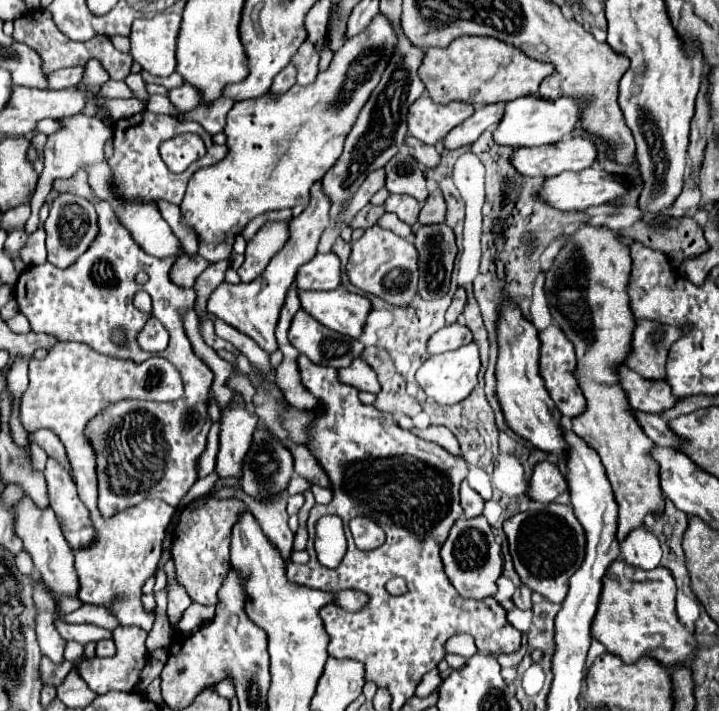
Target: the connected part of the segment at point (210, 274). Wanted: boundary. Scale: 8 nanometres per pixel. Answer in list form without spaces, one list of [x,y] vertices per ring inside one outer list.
[[[218,262],[218,264],[210,264],[198,278],[196,278],[196,284],[194,284],[194,292],[196,292],[196,304],[194,304],[194,310],[198,314],[200,320],[206,320],[206,316],[210,314],[206,310],[206,298],[210,294],[210,290],[214,290],[214,286],[218,286],[218,282],[222,282],[222,276],[226,272],[226,262]]]

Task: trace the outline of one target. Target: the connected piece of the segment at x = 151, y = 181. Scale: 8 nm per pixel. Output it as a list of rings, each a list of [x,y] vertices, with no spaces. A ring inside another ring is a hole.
[[[146,110],[146,112],[136,114],[134,118],[114,122],[114,156],[108,162],[110,162],[110,170],[114,170],[114,186],[118,186],[118,198],[122,198],[122,202],[134,200],[134,202],[154,202],[156,204],[160,200],[166,200],[170,204],[180,204],[190,176],[208,164],[220,162],[224,156],[226,156],[226,146],[214,144],[212,134],[206,132],[200,124],[180,122],[172,116],[162,116],[162,114],[154,114],[154,112]],[[176,132],[196,132],[202,136],[204,144],[208,144],[206,156],[200,158],[198,162],[192,162],[188,166],[188,170],[182,174],[168,172],[168,168],[164,166],[164,162],[158,154],[160,142],[170,138]]]

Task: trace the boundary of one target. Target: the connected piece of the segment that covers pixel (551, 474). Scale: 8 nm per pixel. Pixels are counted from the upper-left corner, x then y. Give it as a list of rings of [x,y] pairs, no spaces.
[[[544,460],[534,466],[526,496],[536,502],[548,504],[548,502],[554,502],[566,488],[568,484],[564,474],[550,460]]]

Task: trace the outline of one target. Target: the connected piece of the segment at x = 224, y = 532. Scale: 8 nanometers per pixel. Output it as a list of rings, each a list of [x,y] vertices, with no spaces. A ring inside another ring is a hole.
[[[220,480],[216,486],[196,500],[194,510],[182,510],[180,520],[176,524],[176,538],[172,542],[172,560],[176,566],[178,582],[186,586],[190,598],[204,606],[216,606],[218,590],[226,574],[230,572],[230,536],[232,526],[238,522],[242,512],[246,512],[246,504],[238,502],[238,498],[216,498],[214,492],[222,486],[240,486],[240,480]],[[182,522],[182,524],[180,524]]]

